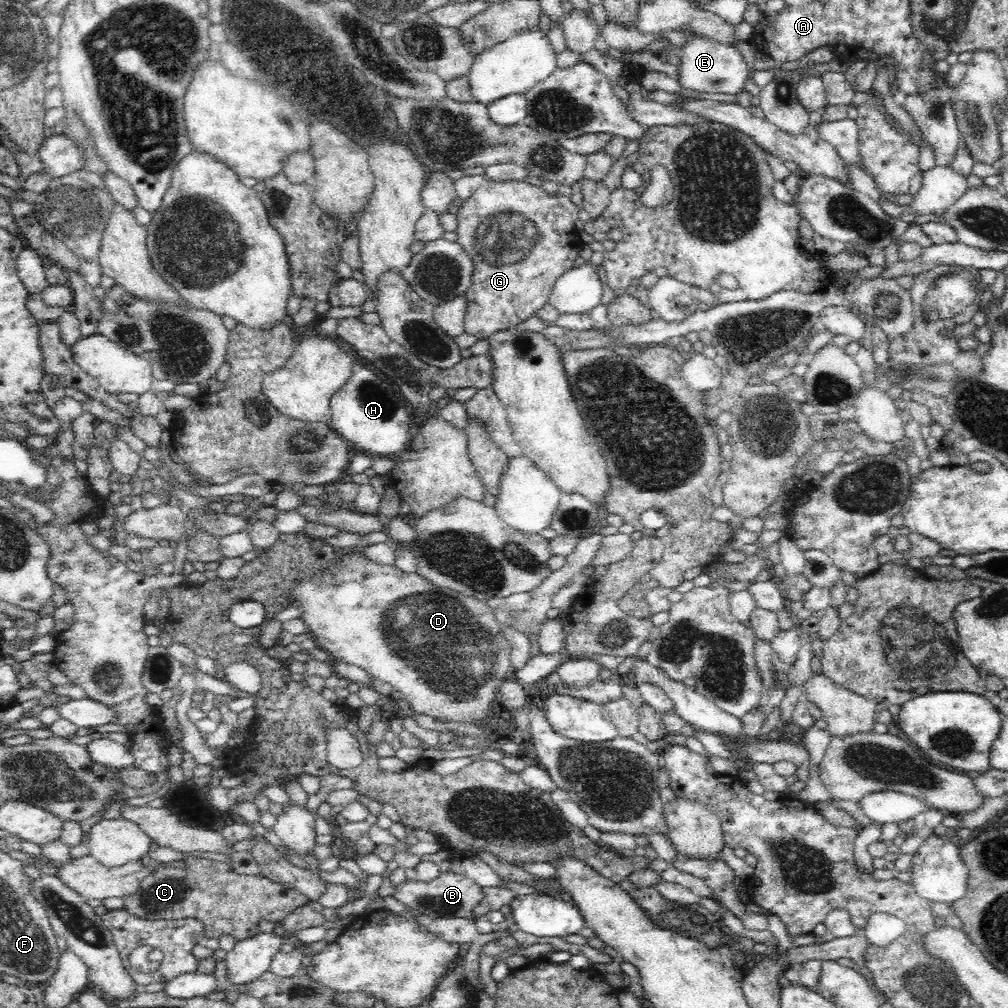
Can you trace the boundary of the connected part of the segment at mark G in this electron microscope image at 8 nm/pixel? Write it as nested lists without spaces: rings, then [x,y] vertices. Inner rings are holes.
[[[485,179],[457,213],[456,242],[464,247],[474,265],[472,285],[465,293],[465,331],[477,340],[487,339],[498,331],[506,331],[536,315],[549,300],[556,280],[572,270],[583,246],[579,237],[582,209],[566,196],[547,194],[528,182],[495,182]]]

